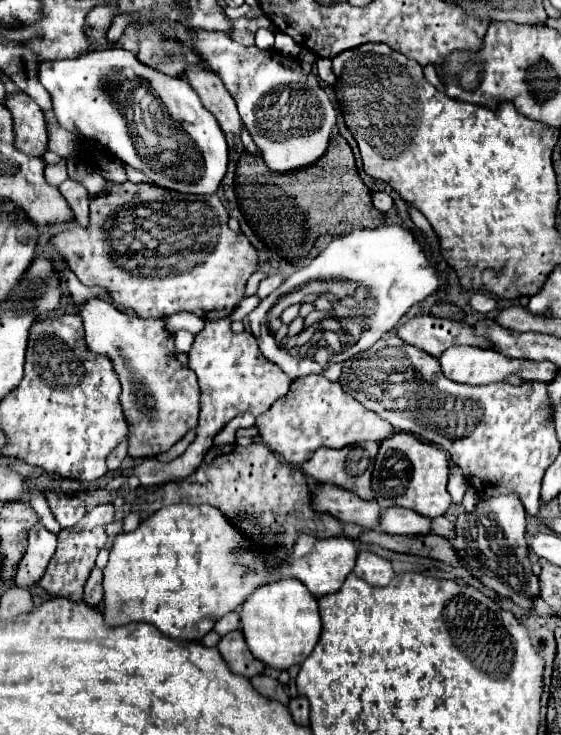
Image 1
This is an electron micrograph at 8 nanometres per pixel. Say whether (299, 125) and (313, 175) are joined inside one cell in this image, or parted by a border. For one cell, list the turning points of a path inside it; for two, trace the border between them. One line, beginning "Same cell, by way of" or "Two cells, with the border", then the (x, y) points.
Two cells, with the border (271, 170), (272, 172), (285, 174), (319, 163), (321, 157), (327, 152), (331, 137), (334, 135)

